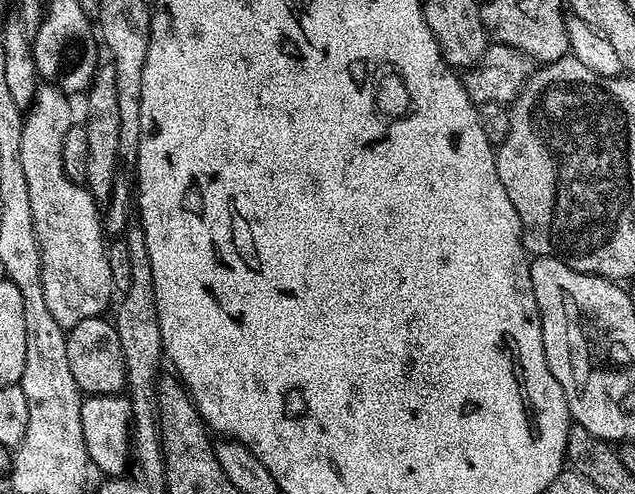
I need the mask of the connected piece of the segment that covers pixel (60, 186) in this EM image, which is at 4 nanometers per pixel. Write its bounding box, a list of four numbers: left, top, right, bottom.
[20,86,114,329]

